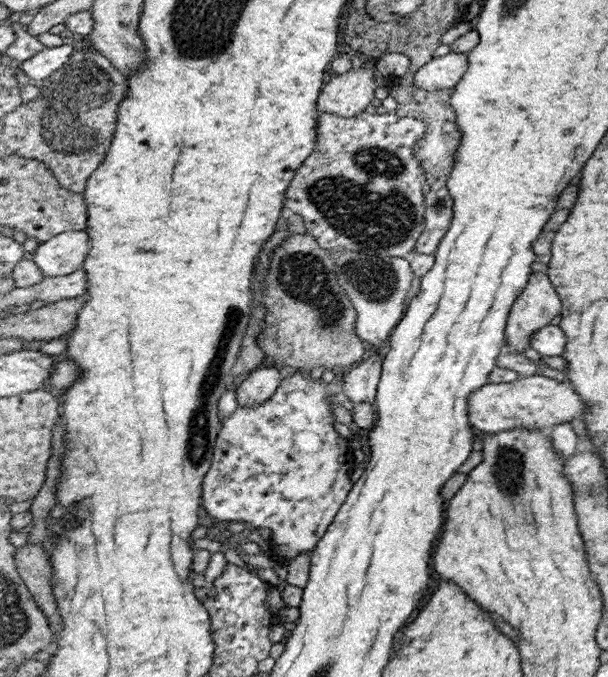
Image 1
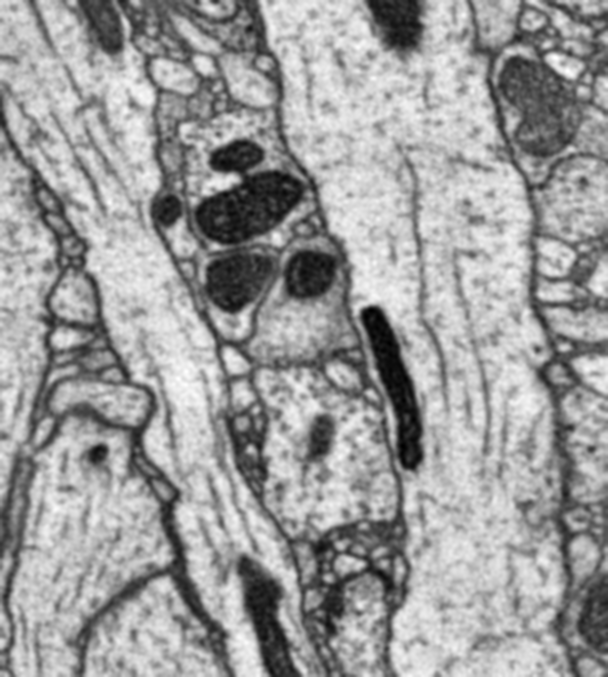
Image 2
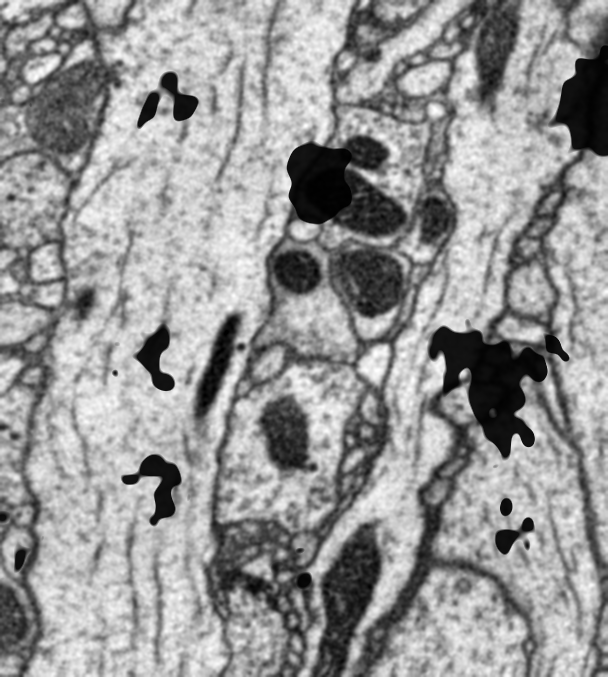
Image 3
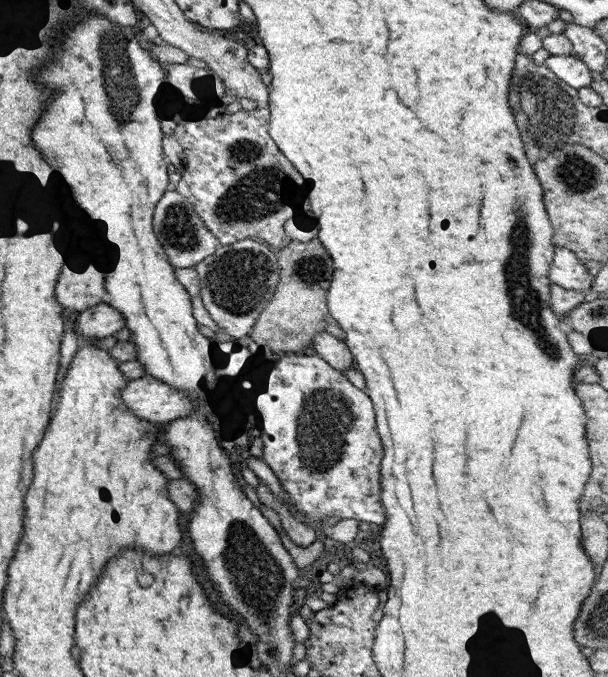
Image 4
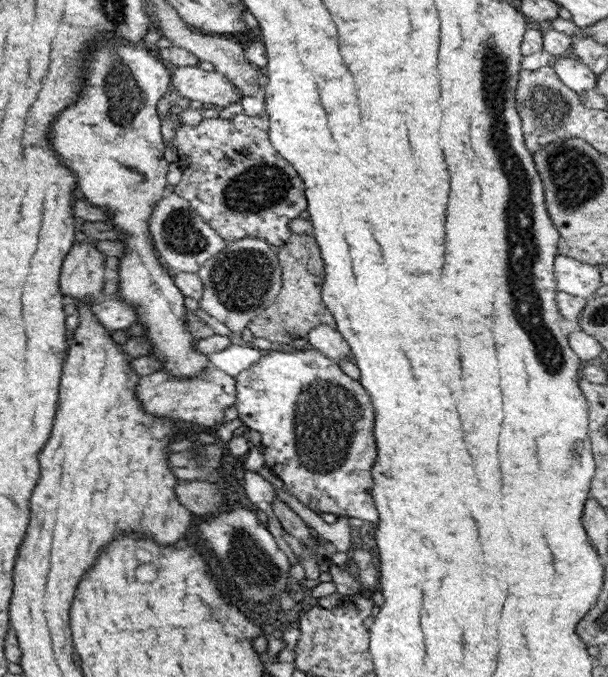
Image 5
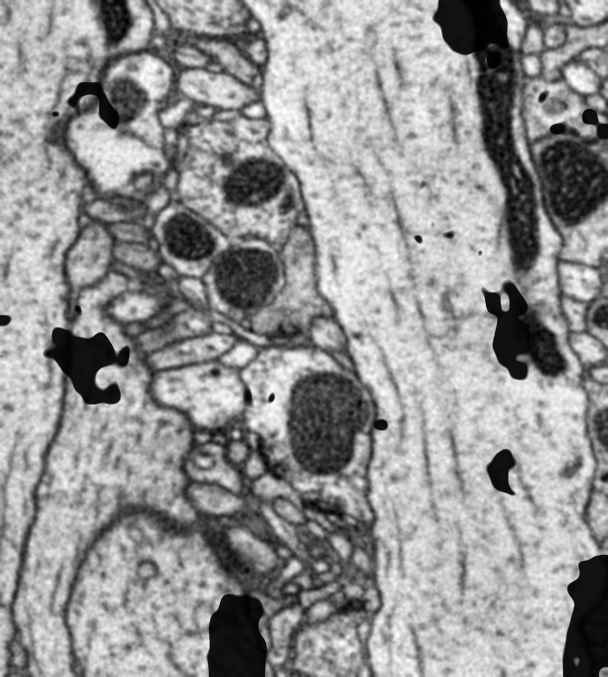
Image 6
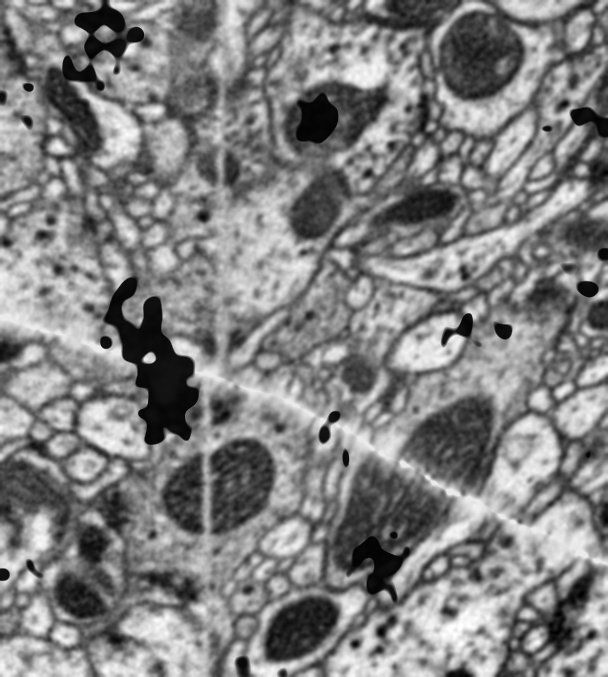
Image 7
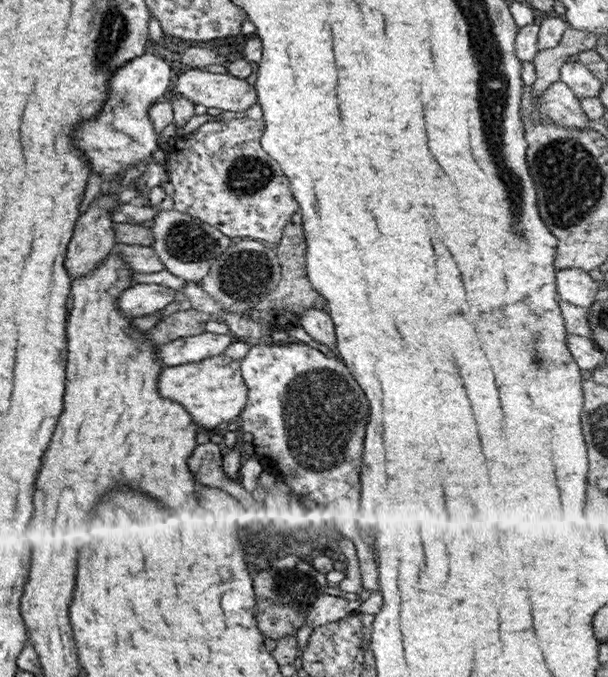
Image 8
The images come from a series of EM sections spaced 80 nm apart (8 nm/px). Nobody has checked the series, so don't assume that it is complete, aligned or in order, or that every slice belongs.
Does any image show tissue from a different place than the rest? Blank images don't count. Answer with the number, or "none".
7

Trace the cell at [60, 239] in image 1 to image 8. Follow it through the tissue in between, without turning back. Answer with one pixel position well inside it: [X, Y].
[575, 286]

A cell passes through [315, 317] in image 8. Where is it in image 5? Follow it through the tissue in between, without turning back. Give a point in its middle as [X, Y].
[324, 338]

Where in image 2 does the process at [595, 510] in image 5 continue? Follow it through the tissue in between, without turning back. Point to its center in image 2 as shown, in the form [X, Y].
[582, 554]

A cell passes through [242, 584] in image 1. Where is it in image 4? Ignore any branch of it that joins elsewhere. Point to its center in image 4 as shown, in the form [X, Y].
[340, 644]

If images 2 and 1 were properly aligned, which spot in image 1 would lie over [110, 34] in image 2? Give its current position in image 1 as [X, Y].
[497, 34]

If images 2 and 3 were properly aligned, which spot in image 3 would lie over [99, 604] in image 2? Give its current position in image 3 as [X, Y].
[508, 604]

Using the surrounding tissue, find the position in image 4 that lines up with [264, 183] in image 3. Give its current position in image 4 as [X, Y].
[343, 183]

